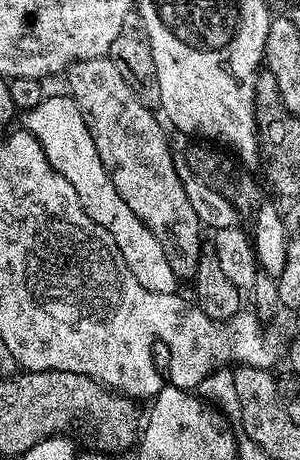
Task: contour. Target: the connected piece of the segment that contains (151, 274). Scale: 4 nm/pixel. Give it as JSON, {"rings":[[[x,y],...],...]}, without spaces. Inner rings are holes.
{"rings":[[[62,95],[62,97],[46,96],[40,103],[33,106],[24,114],[24,132],[30,133],[36,141],[43,147],[51,167],[75,187],[75,195],[79,195],[79,203],[83,203],[83,211],[115,239],[119,251],[125,256],[127,267],[131,267],[131,275],[147,287],[147,291],[156,293],[177,293],[179,287],[178,278],[175,276],[171,263],[167,263],[167,255],[151,235],[151,231],[123,203],[119,191],[115,191],[115,183],[111,183],[109,172],[103,167],[99,159],[99,151],[95,151],[95,139],[91,139],[91,131],[87,131],[87,123],[83,123],[83,115],[79,107],[73,102],[72,97]]]}

